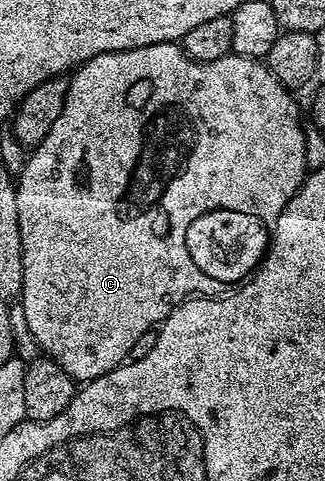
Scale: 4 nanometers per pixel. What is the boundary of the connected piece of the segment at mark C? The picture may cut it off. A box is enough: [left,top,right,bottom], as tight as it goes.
[16,41,308,383]

